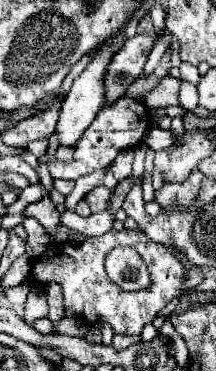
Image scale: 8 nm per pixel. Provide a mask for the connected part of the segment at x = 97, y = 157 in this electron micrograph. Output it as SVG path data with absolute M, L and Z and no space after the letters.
M120 98L120 100L104 106L98 112L92 126L76 142L76 158L72 162L52 162L52 178L78 180L80 176L90 174L98 168L108 168L122 150L134 148L136 144L140 144L144 134L146 134L146 130L144 130L144 104L138 100L132 100L132 98Z

